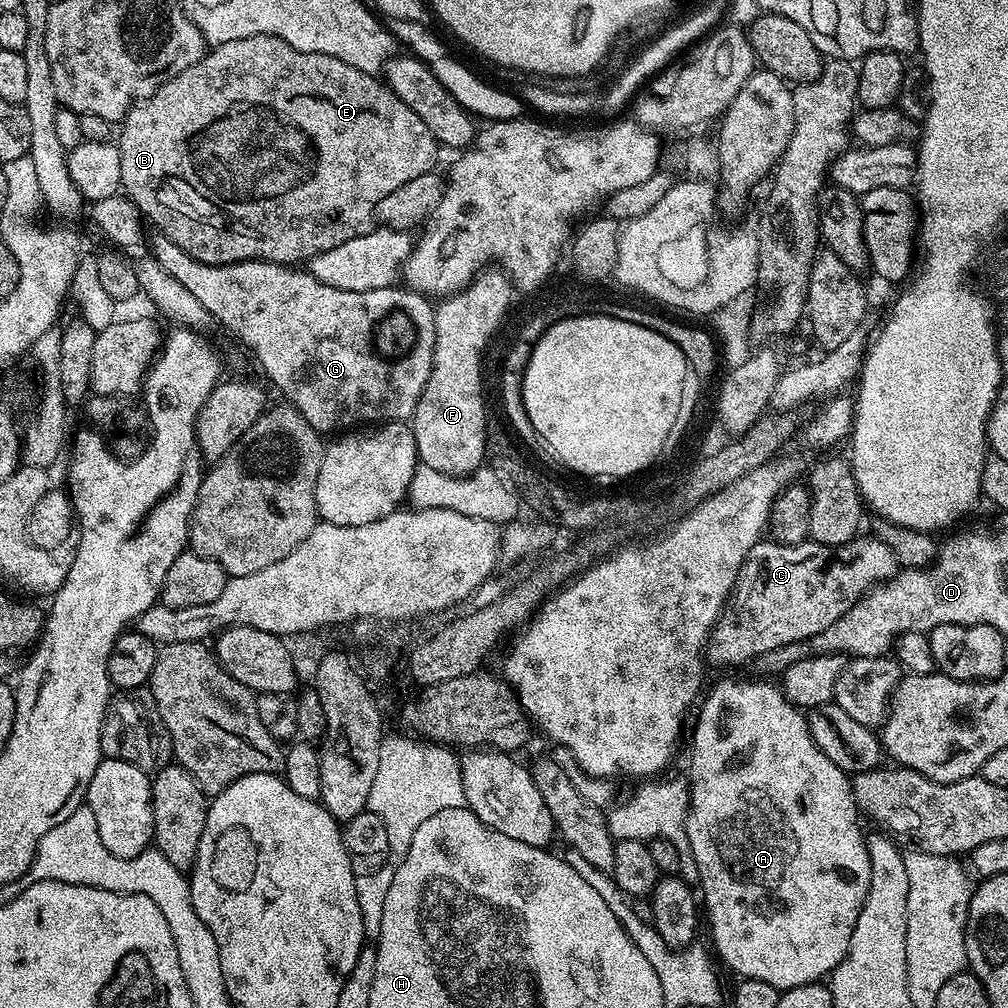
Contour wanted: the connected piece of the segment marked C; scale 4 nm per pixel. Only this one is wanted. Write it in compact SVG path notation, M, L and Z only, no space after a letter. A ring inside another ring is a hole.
M858 534L850 542L838 546L825 544L778 544L768 538L754 545L746 562L742 562L742 570L736 579L736 587L724 605L724 612L712 627L712 635L708 637L706 660L709 665L717 664L720 668L728 668L731 664L744 664L747 660L759 661L769 652L778 650L787 644L804 644L813 636L822 634L842 614L864 599L877 584L885 584L898 571L895 554L885 542L877 540L875 535Z

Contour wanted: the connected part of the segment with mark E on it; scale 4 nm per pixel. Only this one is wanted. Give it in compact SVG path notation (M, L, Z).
M251 36L250 38L238 38L231 40L225 44L217 44L211 50L205 51L201 60L194 62L194 66L190 66L186 70L182 70L182 74L178 74L173 80L168 80L162 86L158 86L158 90L154 90L154 94L150 94L150 98L142 98L139 102L132 105L132 109L124 116L122 123L118 128L118 144L126 144L126 140L156 140L156 138L190 138L186 142L188 146L188 166L184 166L186 170L166 170L172 176L172 182L184 179L189 186L194 186L194 190L200 191L202 195L212 203L213 209L225 212L228 216L233 216L235 223L241 229L247 229L255 235L261 237L271 237L272 240L278 242L278 249L281 252L282 258L279 263L289 266L299 265L301 262L307 262L315 258L318 254L322 254L326 250L334 250L334 246L342 246L342 242L350 242L350 238L358 238L362 234L372 231L377 223L376 207L382 198L386 198L388 194L394 194L394 190L398 190L398 186L402 186L406 182L410 182L414 178L418 178L422 174L433 171L432 163L436 160L436 148L438 149L438 141L436 135L431 132L426 126L426 122L422 122L422 118L418 118L418 114L414 114L414 110L410 110L406 106L406 102L402 102L402 98L398 98L393 92L388 89L387 84L383 79L377 78L371 72L363 72L354 66L350 66L346 62L342 62L338 58L334 58L330 54L314 54L313 52L303 52L302 50L294 50L294 46L290 46L282 38L277 36Z

